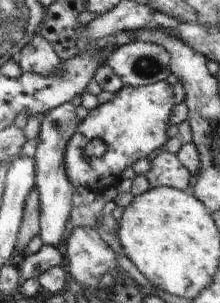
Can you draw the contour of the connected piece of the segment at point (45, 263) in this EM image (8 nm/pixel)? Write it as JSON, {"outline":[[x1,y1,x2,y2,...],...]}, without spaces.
{"outline":[[44,244,35,254,29,254,18,260,22,282,33,277,40,277,42,273,54,267,64,267,65,254,63,248]]}

